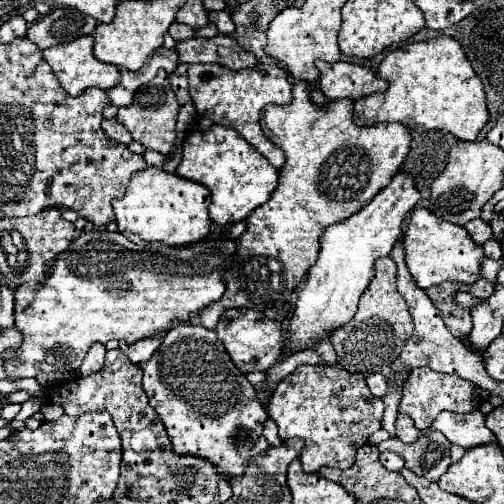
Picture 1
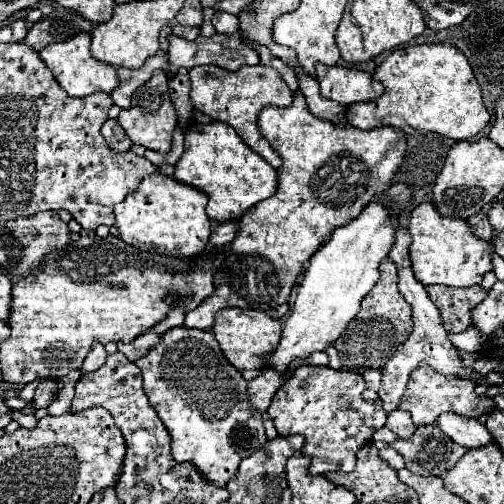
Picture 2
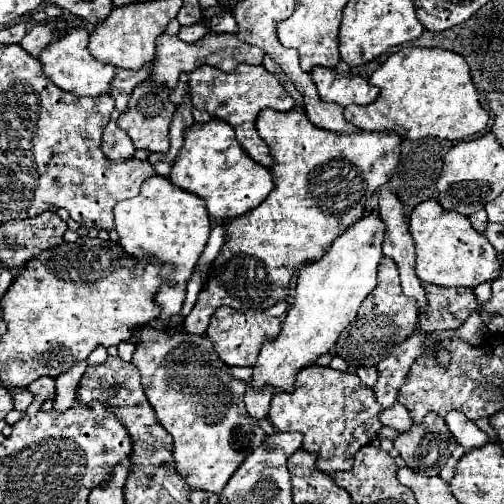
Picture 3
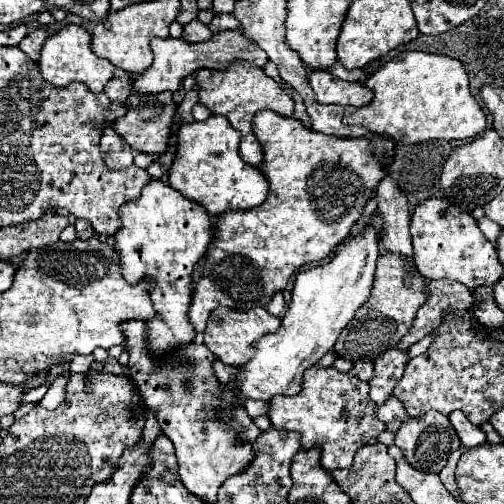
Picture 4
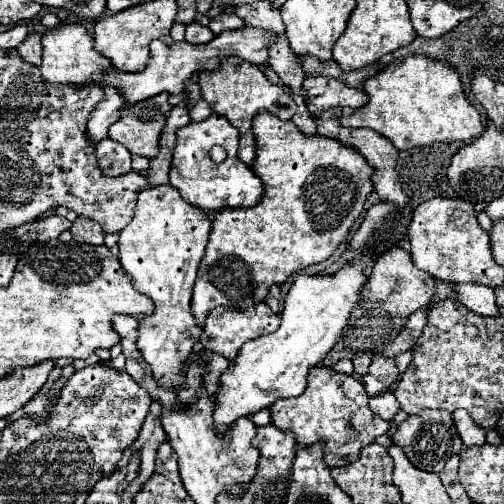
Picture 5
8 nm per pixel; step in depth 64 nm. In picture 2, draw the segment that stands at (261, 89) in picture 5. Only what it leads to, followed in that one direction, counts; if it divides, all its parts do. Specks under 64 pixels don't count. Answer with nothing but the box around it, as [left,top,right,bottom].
[190,64,294,168]

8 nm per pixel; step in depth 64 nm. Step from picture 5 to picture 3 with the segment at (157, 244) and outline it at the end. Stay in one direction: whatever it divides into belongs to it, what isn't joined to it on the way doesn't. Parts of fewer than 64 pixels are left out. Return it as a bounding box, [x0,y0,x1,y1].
[114,176,210,332]

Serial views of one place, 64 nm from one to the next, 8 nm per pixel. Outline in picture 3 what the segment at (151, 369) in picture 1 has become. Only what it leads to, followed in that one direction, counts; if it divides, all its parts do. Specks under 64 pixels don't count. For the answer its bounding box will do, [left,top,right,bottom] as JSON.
[132,324,264,494]

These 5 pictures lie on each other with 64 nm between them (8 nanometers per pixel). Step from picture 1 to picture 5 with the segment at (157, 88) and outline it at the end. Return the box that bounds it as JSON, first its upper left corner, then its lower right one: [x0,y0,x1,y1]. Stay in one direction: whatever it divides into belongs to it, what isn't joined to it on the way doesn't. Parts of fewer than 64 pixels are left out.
[110,94,170,158]

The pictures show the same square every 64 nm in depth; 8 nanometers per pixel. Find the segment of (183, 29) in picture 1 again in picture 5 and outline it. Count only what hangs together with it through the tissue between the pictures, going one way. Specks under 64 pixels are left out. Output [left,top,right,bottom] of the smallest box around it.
[186,22,214,44]

